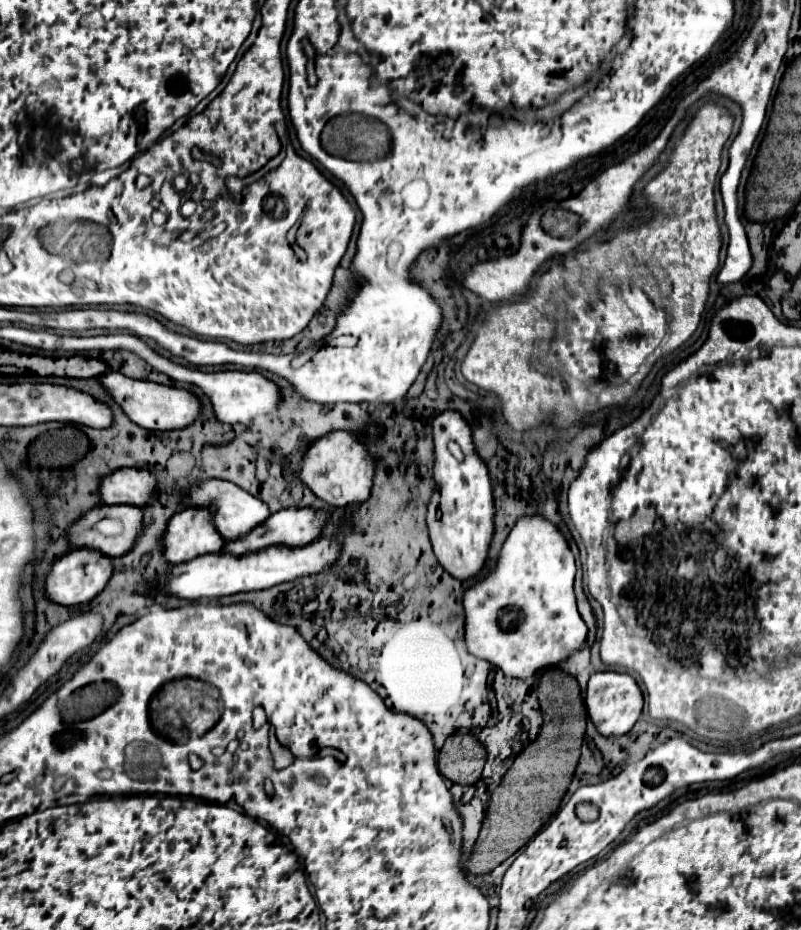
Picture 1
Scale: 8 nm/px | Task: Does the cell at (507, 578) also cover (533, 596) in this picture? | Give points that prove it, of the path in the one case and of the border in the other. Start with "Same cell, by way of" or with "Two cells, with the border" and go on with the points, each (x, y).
Same cell, by way of (520, 587)

